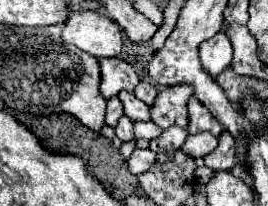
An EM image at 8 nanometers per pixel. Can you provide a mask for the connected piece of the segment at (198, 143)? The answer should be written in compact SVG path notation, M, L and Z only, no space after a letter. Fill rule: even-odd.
M196 133L196 135L188 135L188 139L184 141L182 145L182 151L186 155L192 155L194 159L196 157L204 157L208 155L210 151L214 151L218 145L218 139L214 135L208 135L208 133Z

